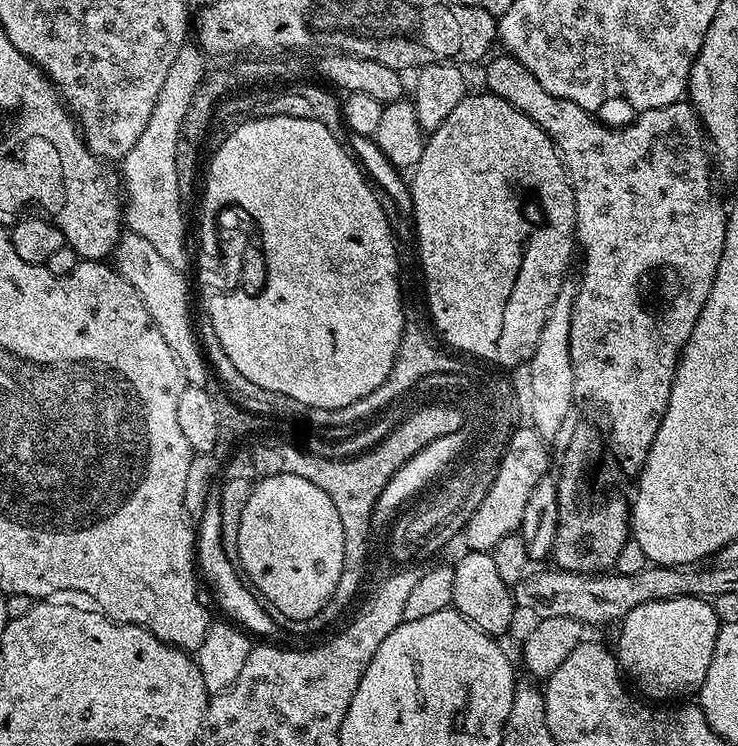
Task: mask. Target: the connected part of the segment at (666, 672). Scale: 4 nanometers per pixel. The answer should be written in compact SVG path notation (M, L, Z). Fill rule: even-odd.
M679 596L669 600L646 602L642 606L634 606L626 618L619 621L620 637L614 643L614 655L620 661L623 675L633 685L637 684L643 695L652 702L672 702L675 696L688 698L699 693L702 682L706 678L706 670L710 670L710 662L714 658L714 646L720 633L720 619L714 614L711 603L698 596Z

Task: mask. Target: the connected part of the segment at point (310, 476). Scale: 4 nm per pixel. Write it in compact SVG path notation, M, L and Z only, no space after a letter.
M449 410L426 412L420 422L401 419L371 449L348 459L315 456L309 450L295 448L292 444L250 444L233 454L224 476L227 480L245 479L250 484L278 474L295 474L297 478L306 478L306 482L314 482L314 486L318 486L318 490L334 502L338 522L342 522L344 548L350 548L350 544L360 542L360 530L366 528L366 516L372 516L376 503L385 495L387 483L404 464L415 456L427 453L430 445L445 441L448 435L458 430L458 422L462 422L460 416Z

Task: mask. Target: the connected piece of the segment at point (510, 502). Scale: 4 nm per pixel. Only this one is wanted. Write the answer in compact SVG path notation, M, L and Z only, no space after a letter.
M531 426L517 427L504 447L504 457L498 466L498 478L494 478L494 486L482 498L477 508L467 513L464 524L464 548L470 552L491 552L502 538L519 533L522 514L526 510L526 502L530 499L530 490L538 486L543 476L549 475L548 448L544 437L536 433Z

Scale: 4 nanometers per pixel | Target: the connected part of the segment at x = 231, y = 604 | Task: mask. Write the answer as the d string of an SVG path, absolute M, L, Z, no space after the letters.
M221 483L210 486L206 496L206 508L198 517L199 528L196 528L197 573L201 583L206 584L212 594L215 604L225 613L229 621L238 625L241 629L252 633L268 636L275 632L276 624L273 618L264 610L265 605L259 597L247 586L243 577L239 574L235 563L226 557L226 550L222 547L222 516L221 516Z

